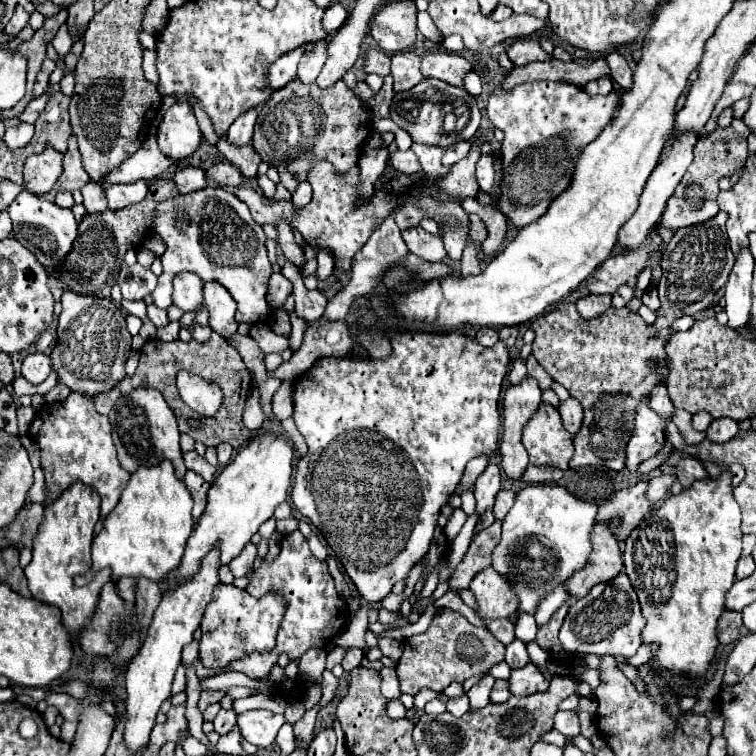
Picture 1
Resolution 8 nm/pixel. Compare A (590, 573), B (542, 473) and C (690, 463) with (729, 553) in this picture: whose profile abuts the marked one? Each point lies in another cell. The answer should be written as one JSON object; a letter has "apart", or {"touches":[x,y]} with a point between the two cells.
{"A":{"touches":[623,563]},"B":"apart","C":{"touches":[694,481]}}

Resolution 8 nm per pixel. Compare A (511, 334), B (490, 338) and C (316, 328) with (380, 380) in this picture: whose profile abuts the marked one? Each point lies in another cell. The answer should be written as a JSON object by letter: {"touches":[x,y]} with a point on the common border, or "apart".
{"A":{"touches":[504,344]},"B":{"touches":[486,346]},"C":{"touches":[319,358]}}

